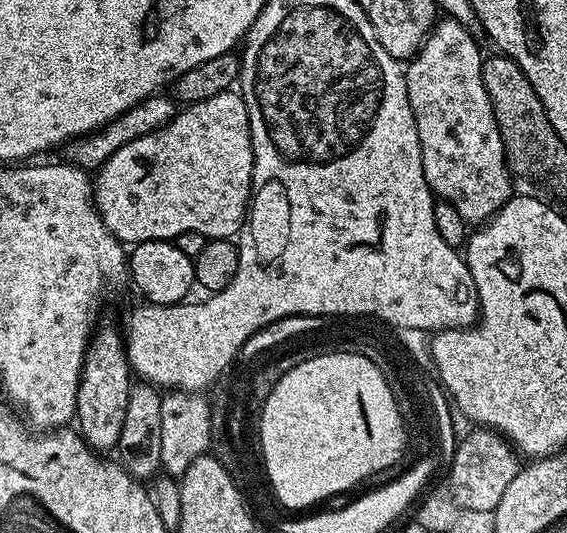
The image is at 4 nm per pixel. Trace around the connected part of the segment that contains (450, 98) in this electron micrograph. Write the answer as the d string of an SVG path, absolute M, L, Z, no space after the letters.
M450 18L440 19L405 68L409 106L413 110L417 138L421 142L423 177L427 179L432 193L442 203L451 204L453 210L457 210L471 226L479 226L490 220L495 211L513 195L513 169L507 159L497 118L483 81L485 52L479 49L475 39L468 28L461 26L461 22Z

